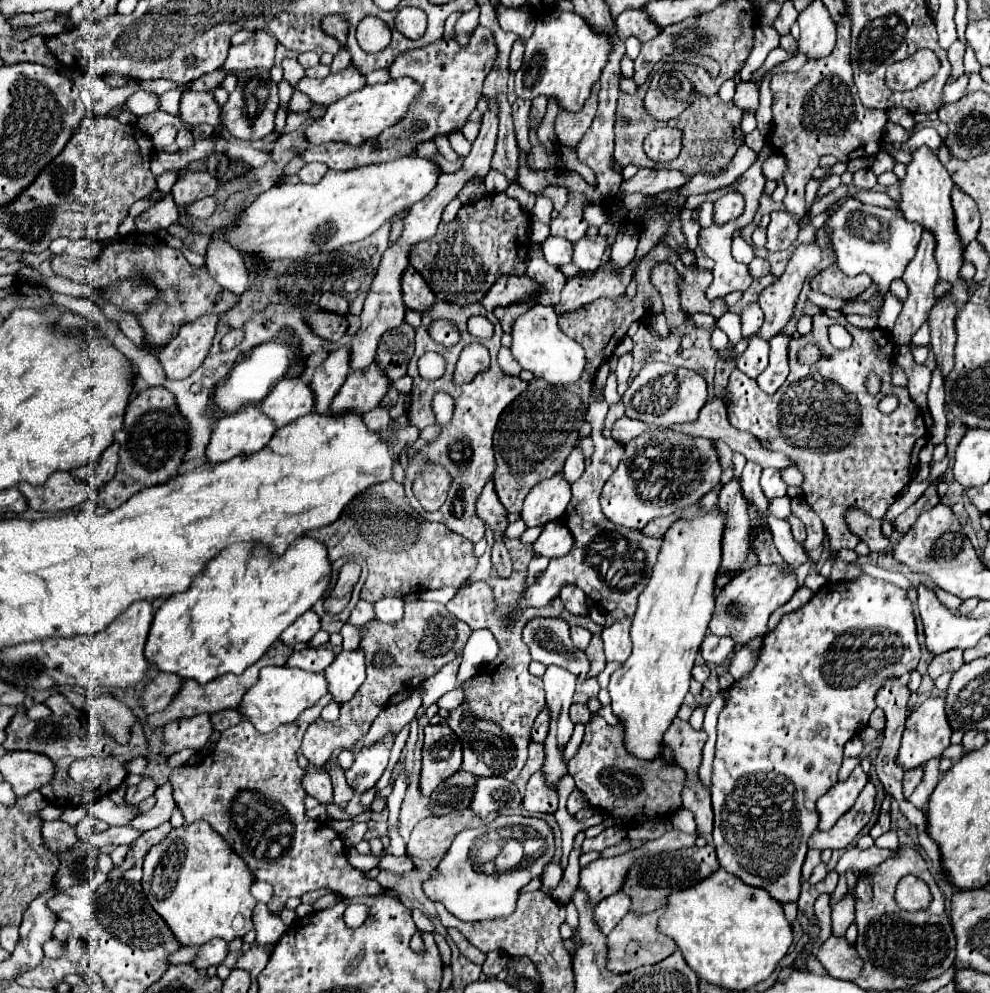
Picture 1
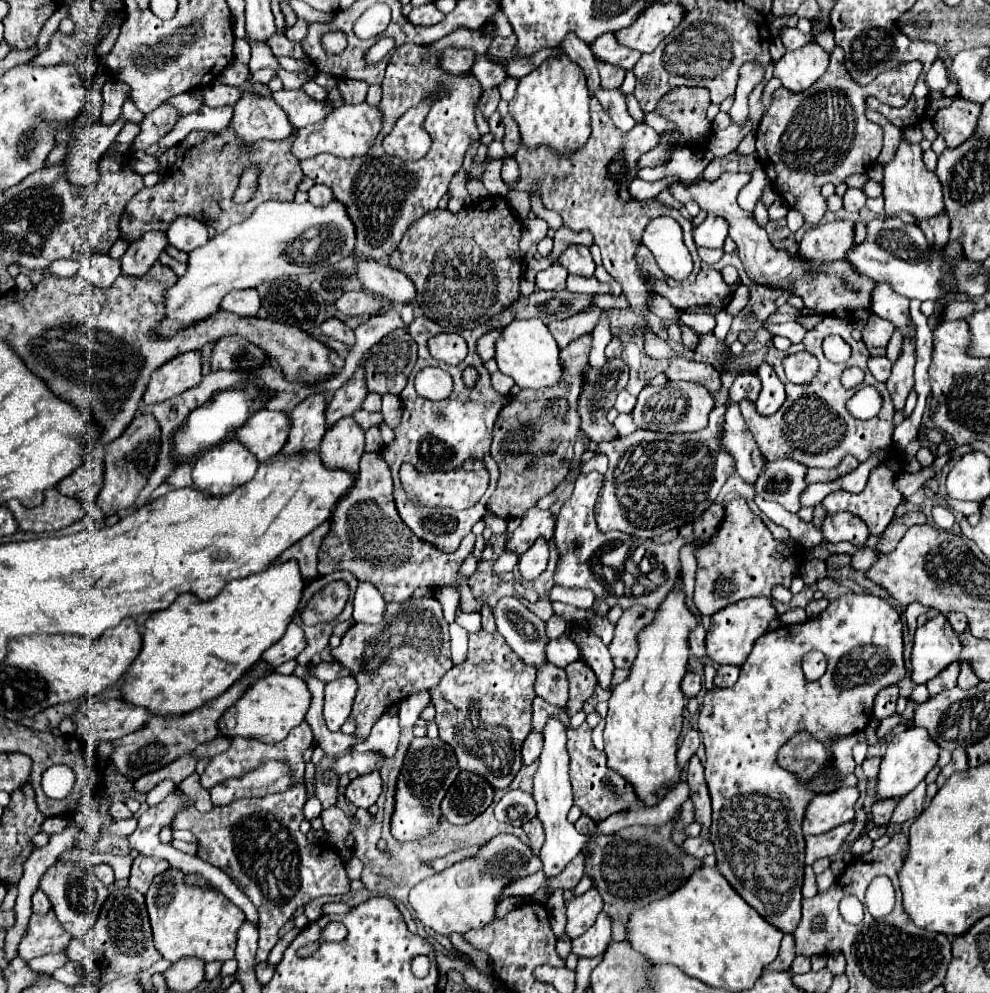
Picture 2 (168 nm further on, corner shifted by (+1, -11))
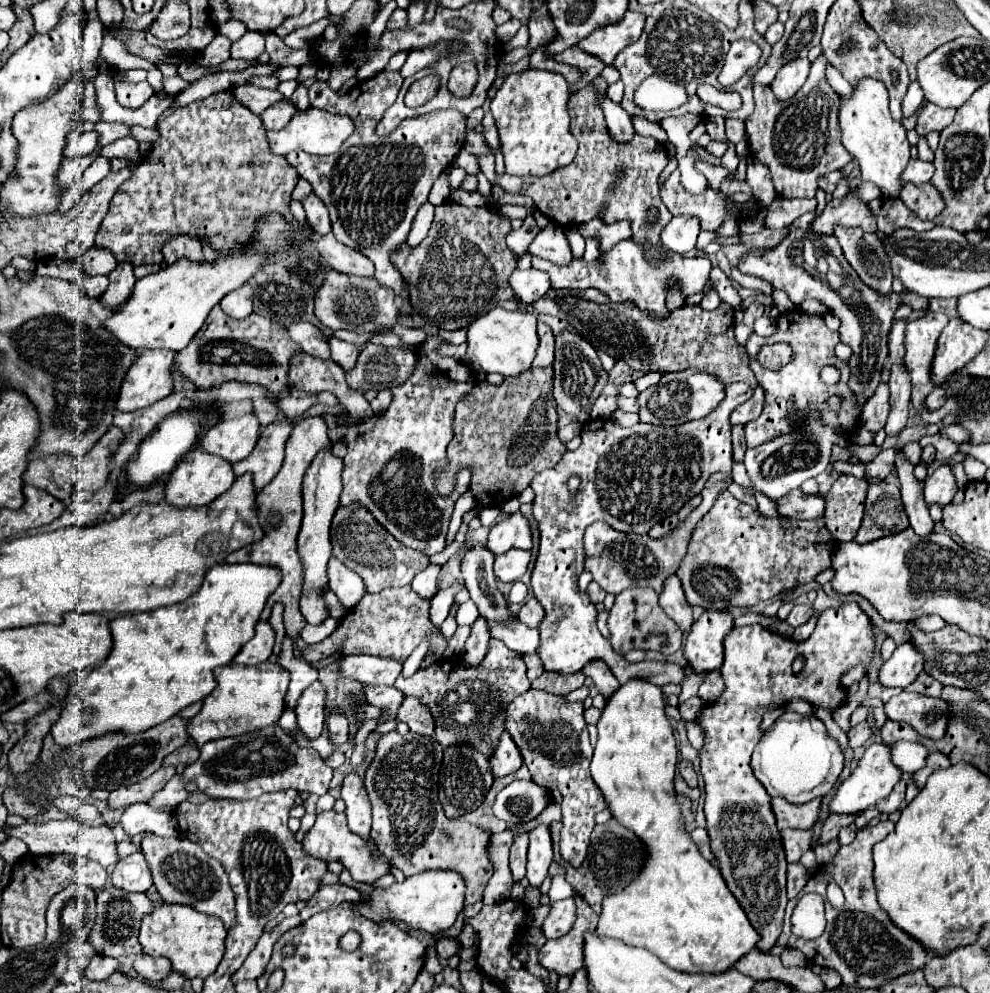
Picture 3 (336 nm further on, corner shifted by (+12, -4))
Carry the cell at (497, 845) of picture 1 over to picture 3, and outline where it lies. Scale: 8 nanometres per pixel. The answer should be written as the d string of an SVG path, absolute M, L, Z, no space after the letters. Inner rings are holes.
M430 869L422 871L420 875L412 875L402 883L394 883L390 889L374 889L370 903L352 903L364 917L372 921L386 919L400 919L414 929L424 929L428 933L446 931L454 925L456 917L464 911L464 895L466 895L466 881L460 873L450 869Z

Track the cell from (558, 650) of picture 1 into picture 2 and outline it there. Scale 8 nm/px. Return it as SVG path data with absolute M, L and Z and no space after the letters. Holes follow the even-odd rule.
M505 596L501 598L495 608L495 622L497 632L507 640L517 656L521 656L531 666L541 666L545 662L543 648L547 644L545 636L545 622L535 616L519 598Z

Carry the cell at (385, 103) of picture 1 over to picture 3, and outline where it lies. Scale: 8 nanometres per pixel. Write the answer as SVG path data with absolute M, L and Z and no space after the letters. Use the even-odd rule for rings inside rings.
M310 107L306 111L298 111L284 129L268 133L268 141L272 153L276 155L288 155L294 149L302 149L314 155L332 155L342 147L342 143L352 135L352 131L354 131L354 121L348 115Z

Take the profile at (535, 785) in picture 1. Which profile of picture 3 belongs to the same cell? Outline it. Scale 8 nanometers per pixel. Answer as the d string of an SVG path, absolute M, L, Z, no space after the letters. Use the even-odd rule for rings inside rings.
M516 833L510 849L510 869L516 881L522 881L526 875L526 851L528 851L528 833Z

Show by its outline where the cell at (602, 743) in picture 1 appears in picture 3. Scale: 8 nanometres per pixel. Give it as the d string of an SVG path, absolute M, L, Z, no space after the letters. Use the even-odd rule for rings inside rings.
M528 689L524 695L516 697L508 705L508 733L516 739L524 763L532 773L532 781L546 787L552 799L562 807L562 833L560 833L560 853L562 857L578 867L584 861L592 827L596 825L596 813L608 807L602 791L590 777L590 757L592 745L588 741L586 721L582 717L584 705L580 701L566 703L562 697Z

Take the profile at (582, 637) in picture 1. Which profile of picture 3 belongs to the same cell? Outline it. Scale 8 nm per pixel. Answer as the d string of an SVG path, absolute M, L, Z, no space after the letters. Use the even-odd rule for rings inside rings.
M506 623L504 627L492 627L490 635L496 639L502 639L512 651L518 651L522 655L534 654L540 647L540 631L530 629L524 623Z

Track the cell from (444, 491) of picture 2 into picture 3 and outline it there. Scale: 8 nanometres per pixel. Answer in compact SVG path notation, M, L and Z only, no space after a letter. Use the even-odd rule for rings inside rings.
M532 367L524 371L524 375L518 377L506 377L502 385L490 385L488 381L478 383L472 389L472 395L468 399L462 399L456 407L454 415L454 439L447 448L449 463L440 471L434 473L436 491L442 497L448 497L456 487L456 473L462 468L472 467L472 485L470 491L476 499L478 507L502 507L512 495L516 497L522 493L520 489L526 489L530 481L542 473L544 469L554 467L560 457L564 455L566 447L558 439L558 413L556 413L556 401L554 401L554 389L552 389L554 369L550 367Z

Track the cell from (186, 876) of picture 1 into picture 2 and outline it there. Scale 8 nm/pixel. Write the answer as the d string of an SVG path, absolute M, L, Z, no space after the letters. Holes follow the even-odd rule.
M169 868L157 876L147 892L147 912L153 930L153 946L167 962L177 962L185 956L201 958L203 962L225 962L235 958L237 930L245 922L245 914L219 890L201 890L183 882L183 872Z

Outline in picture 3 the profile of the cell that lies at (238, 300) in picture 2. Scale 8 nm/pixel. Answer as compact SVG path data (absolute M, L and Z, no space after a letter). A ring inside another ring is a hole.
M242 285L240 289L230 291L220 301L220 307L232 319L244 319L244 317L248 317L252 313L252 287L250 285Z

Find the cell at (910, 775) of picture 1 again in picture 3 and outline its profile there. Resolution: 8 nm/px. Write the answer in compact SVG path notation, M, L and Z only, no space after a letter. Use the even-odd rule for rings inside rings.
M834 813L834 815L830 815L828 821L824 823L824 831L822 831L822 835L820 835L820 843L834 841L834 839L838 837L840 829L852 825L852 823L856 821L856 817L858 817L858 813L848 813L848 815L836 815L836 813Z

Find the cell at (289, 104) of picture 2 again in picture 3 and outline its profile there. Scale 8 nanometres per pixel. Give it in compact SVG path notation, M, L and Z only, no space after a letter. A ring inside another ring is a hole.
M238 85L236 89L234 89L234 95L236 95L236 99L242 103L242 105L246 105L252 113L260 113L260 111L264 111L266 107L270 107L272 103L278 103L278 101L282 101L284 99L284 95L282 93L278 93L278 91L270 91L270 89L260 89L260 87L254 87L254 85Z

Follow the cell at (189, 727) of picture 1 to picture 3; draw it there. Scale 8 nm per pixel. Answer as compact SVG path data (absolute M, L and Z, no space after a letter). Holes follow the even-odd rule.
M160 767L156 773L152 773L148 779L142 779L138 783L126 785L126 787L118 787L110 793L108 797L108 805L112 809L116 807L128 807L134 805L138 801L146 803L148 799L152 799L152 795L164 787L164 783L176 773L176 767Z

